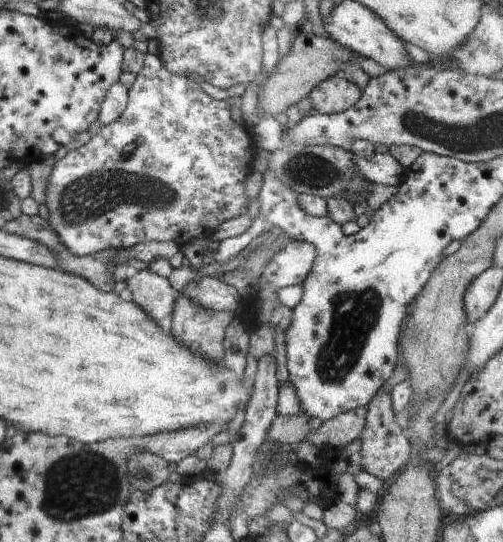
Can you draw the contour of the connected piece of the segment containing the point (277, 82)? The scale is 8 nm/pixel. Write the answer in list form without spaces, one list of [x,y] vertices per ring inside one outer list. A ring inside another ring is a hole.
[[[295,32],[290,53],[279,59],[278,67],[267,79],[267,90],[263,92],[262,115],[277,115],[300,100],[329,77],[343,74],[346,67],[354,62],[355,54],[333,39],[321,37],[312,32]]]

